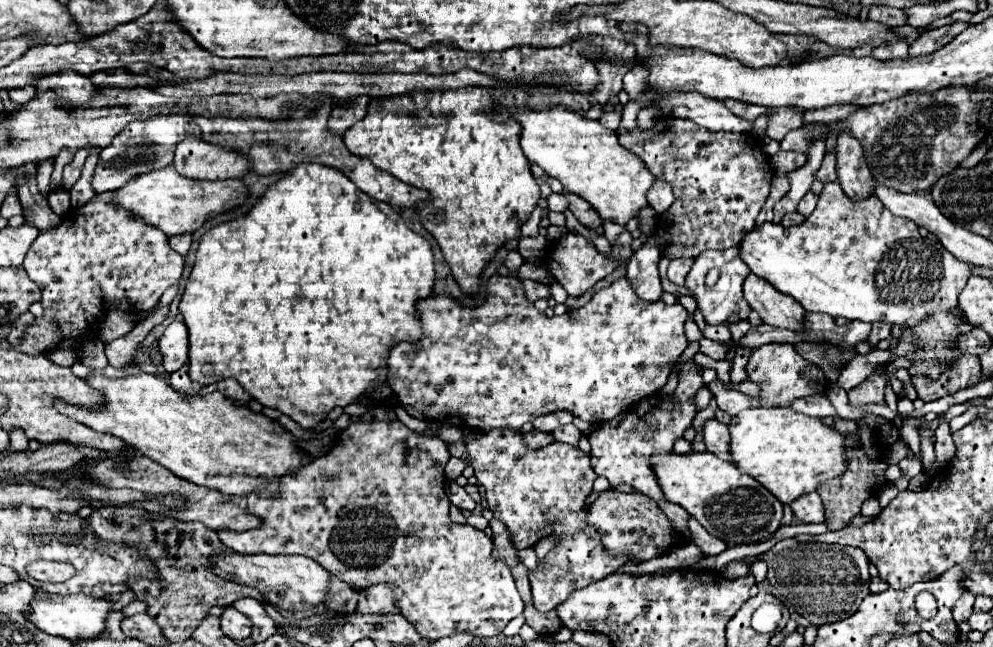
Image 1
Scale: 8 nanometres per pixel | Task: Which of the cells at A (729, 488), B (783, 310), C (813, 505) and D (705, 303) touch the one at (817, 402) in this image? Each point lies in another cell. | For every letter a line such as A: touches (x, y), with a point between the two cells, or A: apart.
A: apart
B: apart
C: apart
D: apart

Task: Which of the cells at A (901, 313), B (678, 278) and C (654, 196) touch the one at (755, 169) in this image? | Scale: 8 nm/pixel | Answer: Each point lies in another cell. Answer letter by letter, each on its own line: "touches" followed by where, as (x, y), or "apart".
A: touches (746, 234)
B: touches (682, 257)
C: touches (672, 192)

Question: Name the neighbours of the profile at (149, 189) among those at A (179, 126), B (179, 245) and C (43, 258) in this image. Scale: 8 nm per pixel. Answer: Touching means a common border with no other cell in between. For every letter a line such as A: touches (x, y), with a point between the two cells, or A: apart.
A: touches (138, 175)
B: touches (180, 233)
C: touches (136, 216)

